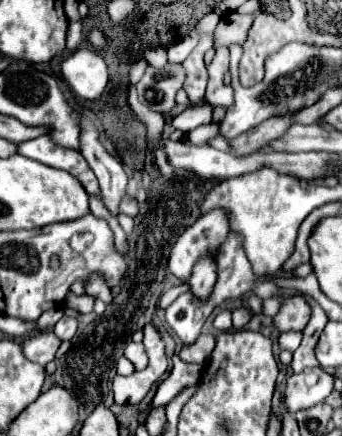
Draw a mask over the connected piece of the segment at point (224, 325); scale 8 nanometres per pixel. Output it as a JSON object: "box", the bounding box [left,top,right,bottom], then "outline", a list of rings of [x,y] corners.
{"box":[215,311,232,332],"outline":[[[223,311],[215,317],[215,329],[224,332],[232,328],[232,315],[229,311]]]}

